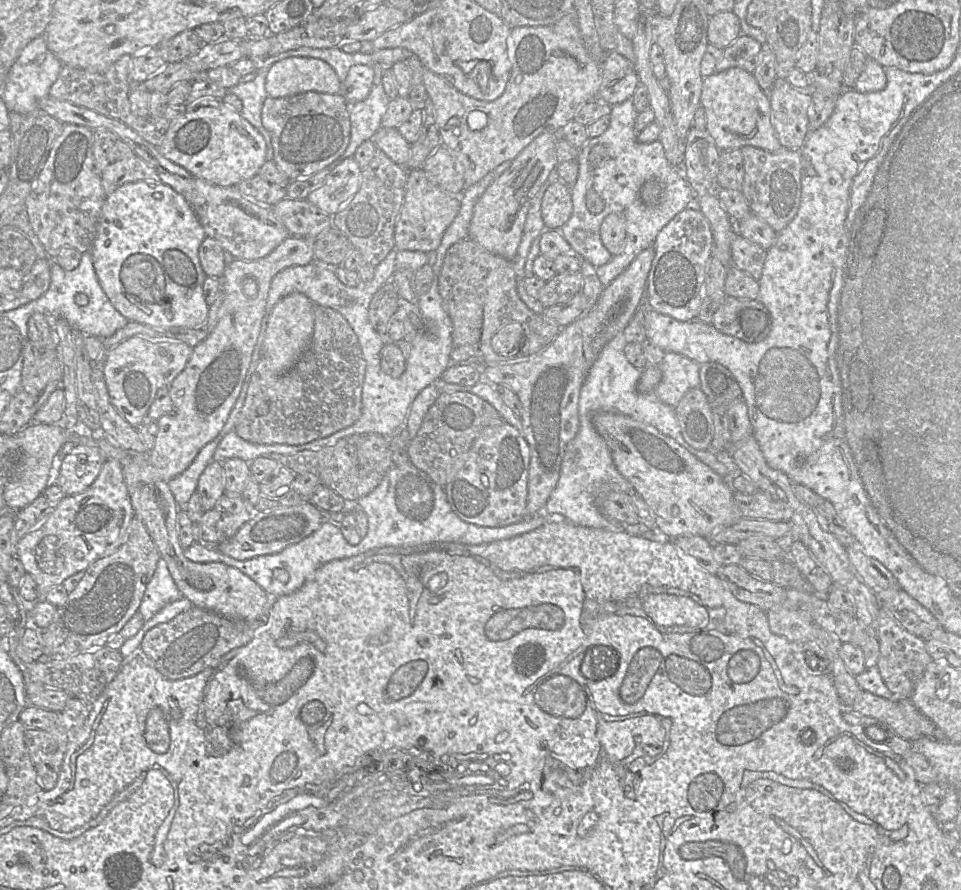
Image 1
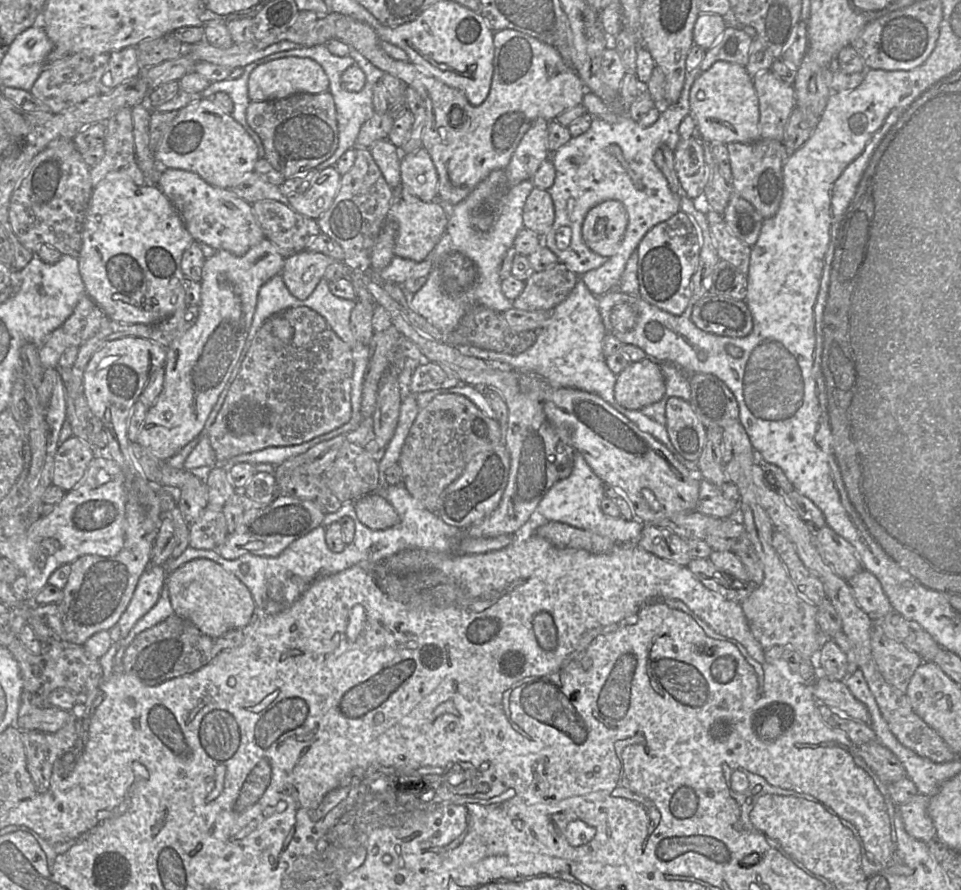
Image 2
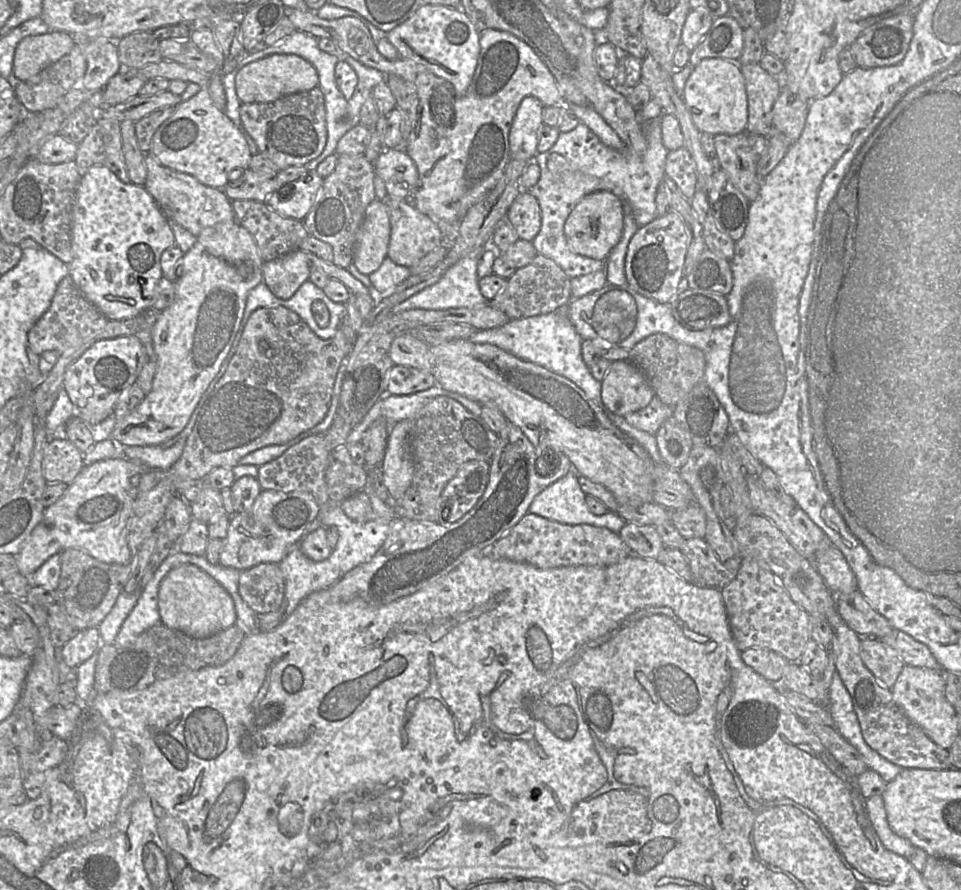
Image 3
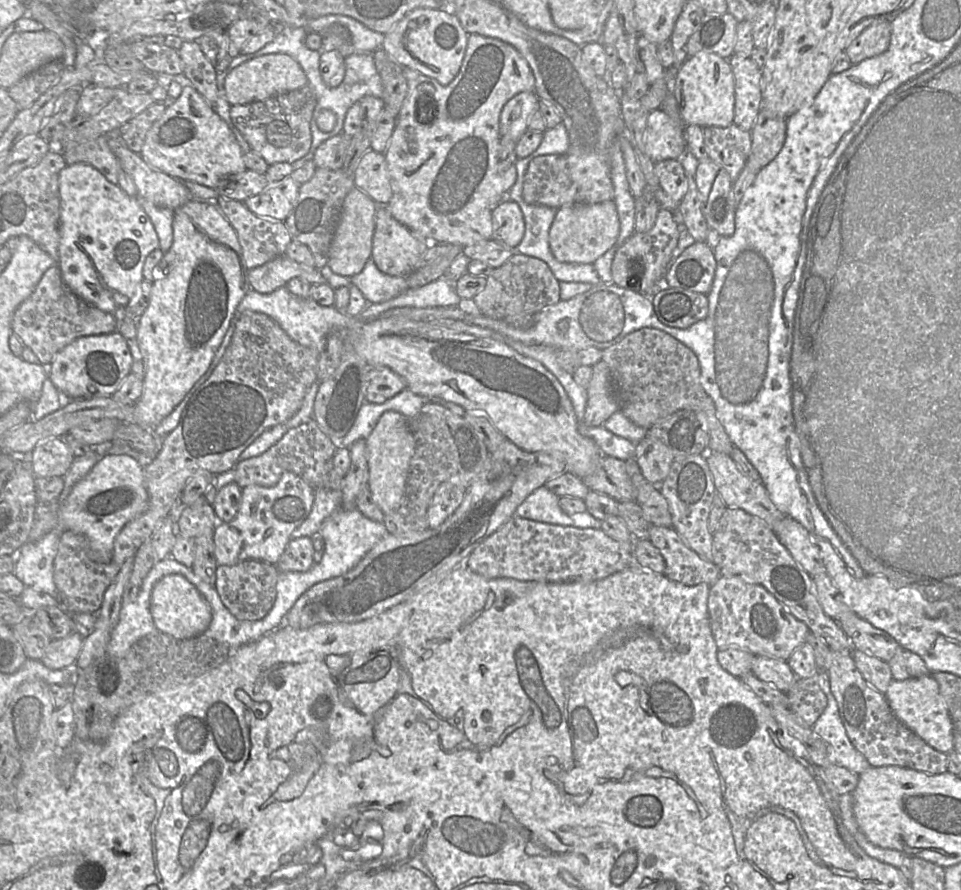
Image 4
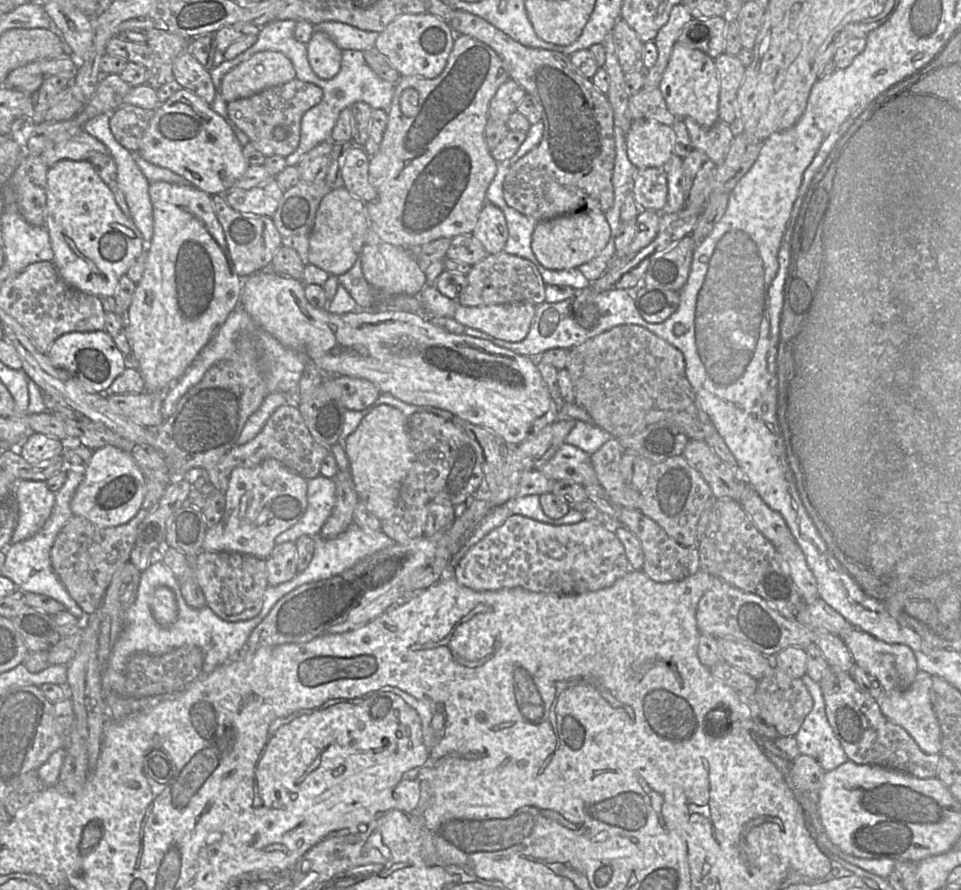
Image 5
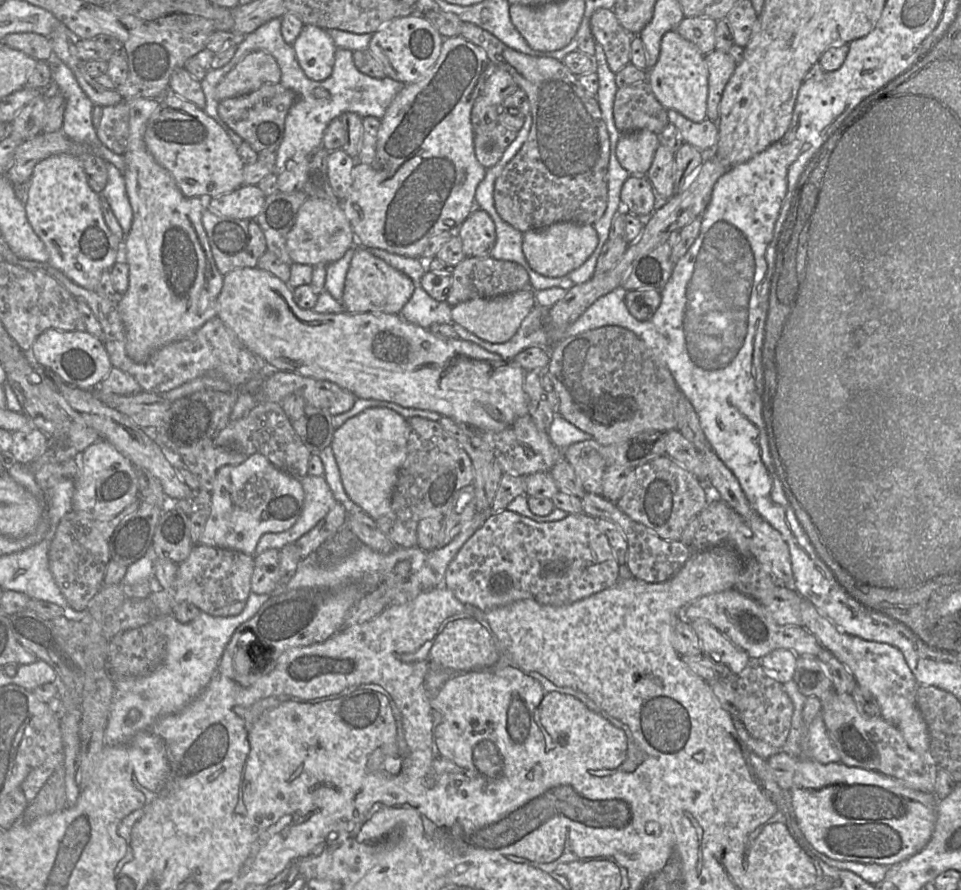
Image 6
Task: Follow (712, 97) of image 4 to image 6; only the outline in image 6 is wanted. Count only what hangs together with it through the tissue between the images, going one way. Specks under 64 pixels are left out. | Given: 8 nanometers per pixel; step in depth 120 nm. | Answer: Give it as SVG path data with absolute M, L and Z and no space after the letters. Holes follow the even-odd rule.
M669 31L662 37L657 63L647 71L647 81L659 103L667 110L675 110L692 122L707 119L709 73L704 56L696 45L675 31Z

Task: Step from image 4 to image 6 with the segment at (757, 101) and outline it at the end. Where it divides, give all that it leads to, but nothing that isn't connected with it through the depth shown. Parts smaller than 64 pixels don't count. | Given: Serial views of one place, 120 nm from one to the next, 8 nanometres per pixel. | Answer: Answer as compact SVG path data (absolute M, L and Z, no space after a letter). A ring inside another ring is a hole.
M714 50L704 56L708 68L707 119L717 122L719 105L724 89L733 75L737 64L727 53Z

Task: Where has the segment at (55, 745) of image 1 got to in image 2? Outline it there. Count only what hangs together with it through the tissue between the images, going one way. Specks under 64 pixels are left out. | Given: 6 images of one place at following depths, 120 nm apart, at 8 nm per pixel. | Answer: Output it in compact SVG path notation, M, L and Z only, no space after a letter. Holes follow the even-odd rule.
M78 708L71 713L71 719L54 733L36 730L21 731L27 769L39 794L48 791L54 762L72 747L79 735L80 715Z

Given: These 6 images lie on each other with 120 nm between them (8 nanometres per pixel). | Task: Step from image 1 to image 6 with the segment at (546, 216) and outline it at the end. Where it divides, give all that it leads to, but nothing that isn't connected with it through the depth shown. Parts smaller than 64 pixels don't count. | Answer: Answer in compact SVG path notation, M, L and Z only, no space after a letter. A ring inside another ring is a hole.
M476 208L461 224L457 235L467 257L486 257L495 244L495 223L486 211Z

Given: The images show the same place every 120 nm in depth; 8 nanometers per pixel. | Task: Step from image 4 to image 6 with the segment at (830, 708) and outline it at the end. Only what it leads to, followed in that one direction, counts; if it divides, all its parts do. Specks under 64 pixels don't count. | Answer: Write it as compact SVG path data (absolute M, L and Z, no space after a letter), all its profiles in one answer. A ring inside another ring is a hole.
M792 680L783 686L794 705L790 732L784 745L785 751L796 758L803 755L821 764L840 762L821 713L805 729L802 713L807 697L800 693Z

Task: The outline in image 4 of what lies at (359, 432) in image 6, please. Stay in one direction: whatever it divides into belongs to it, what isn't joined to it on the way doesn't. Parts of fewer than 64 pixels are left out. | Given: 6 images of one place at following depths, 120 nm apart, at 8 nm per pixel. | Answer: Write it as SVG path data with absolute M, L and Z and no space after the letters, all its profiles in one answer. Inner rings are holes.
M386 411L365 439L369 469L368 487L373 501L387 515L396 509L405 492L415 441L410 419L395 411Z

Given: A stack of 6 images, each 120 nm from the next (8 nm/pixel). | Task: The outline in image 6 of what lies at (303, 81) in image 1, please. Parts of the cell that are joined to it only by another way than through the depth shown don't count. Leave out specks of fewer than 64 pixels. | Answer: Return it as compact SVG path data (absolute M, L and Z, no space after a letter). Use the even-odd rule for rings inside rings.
M256 50L247 54L218 83L216 96L219 101L248 94L264 84L280 82L281 70L275 58Z

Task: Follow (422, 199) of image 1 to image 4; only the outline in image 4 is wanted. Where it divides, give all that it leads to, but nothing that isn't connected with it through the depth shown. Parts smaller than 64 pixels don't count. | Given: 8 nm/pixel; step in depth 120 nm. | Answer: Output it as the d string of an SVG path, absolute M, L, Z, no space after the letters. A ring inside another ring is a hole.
M386 205L379 206L371 259L381 272L390 276L410 275L430 244L398 222Z

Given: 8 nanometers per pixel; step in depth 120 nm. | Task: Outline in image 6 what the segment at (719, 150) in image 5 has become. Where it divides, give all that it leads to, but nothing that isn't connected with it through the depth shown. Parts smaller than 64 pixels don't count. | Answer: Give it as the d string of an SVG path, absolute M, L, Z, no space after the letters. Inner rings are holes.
M667 110L669 122L679 131L685 143L688 143L706 155L714 150L719 137L717 124L709 119L692 122L675 110Z

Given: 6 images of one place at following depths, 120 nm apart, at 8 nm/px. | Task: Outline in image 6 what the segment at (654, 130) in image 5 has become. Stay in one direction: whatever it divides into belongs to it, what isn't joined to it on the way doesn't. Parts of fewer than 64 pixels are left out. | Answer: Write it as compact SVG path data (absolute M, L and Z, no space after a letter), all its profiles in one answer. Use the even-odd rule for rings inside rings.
M649 130L624 133L617 143L616 156L631 175L646 175L660 144L658 134Z

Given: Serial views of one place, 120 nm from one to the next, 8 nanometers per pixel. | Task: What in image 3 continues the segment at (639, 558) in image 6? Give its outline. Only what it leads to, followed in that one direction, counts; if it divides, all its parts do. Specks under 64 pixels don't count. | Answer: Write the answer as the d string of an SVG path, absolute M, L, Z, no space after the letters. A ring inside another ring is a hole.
M686 539L680 551L688 560L697 586L721 589L736 576L737 571L728 569L704 539Z

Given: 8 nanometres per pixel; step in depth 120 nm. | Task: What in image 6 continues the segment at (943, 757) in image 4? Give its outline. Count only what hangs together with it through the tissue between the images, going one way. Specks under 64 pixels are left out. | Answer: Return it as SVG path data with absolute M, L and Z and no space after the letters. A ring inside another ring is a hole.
M833 691L822 705L821 716L838 752L840 763L877 771L903 782L910 788L934 793L939 767L931 753L918 752L910 748L897 726L883 719L881 715L865 716L851 694L837 694Z

